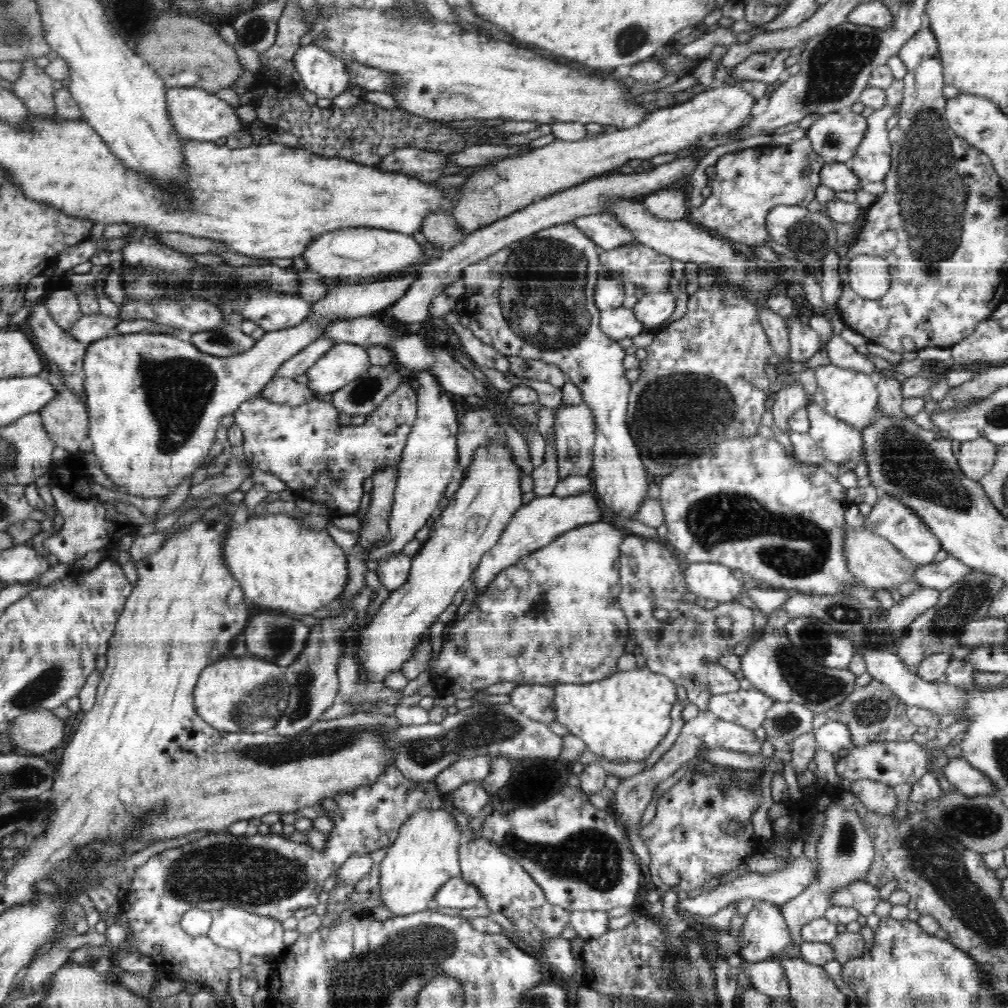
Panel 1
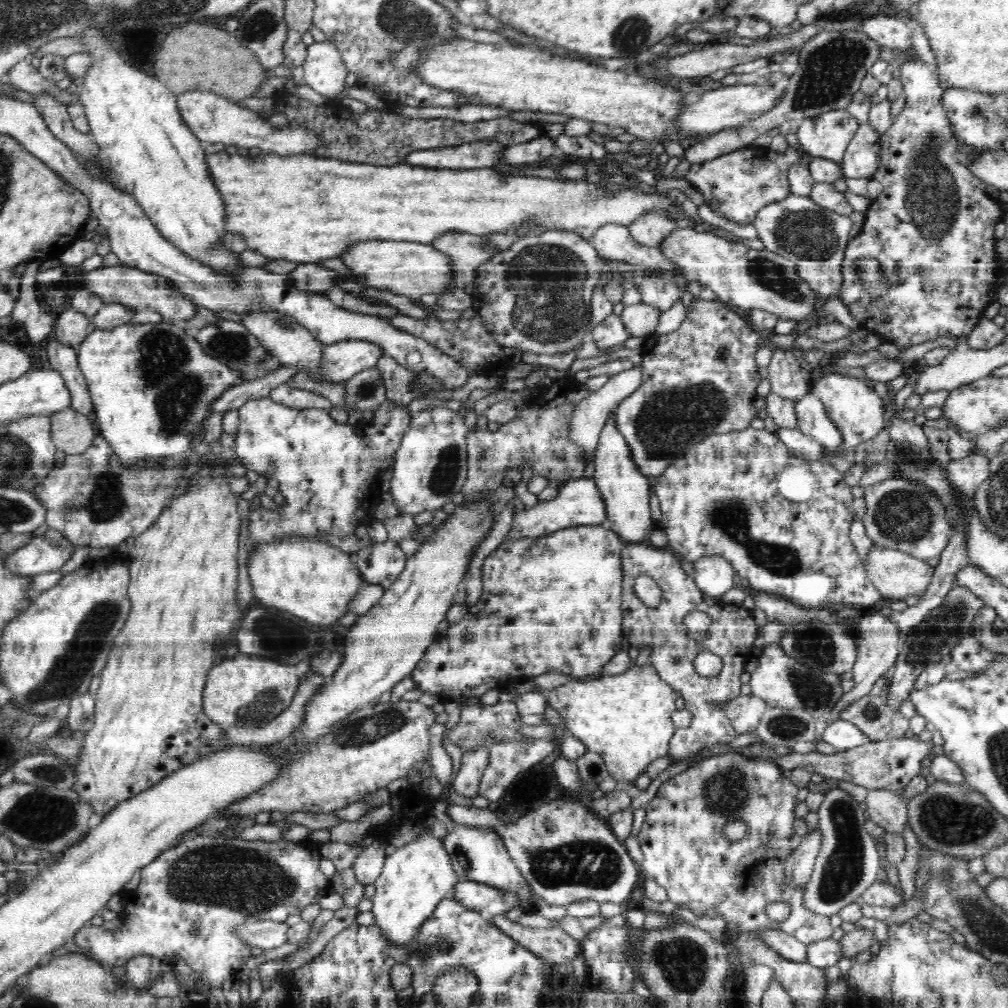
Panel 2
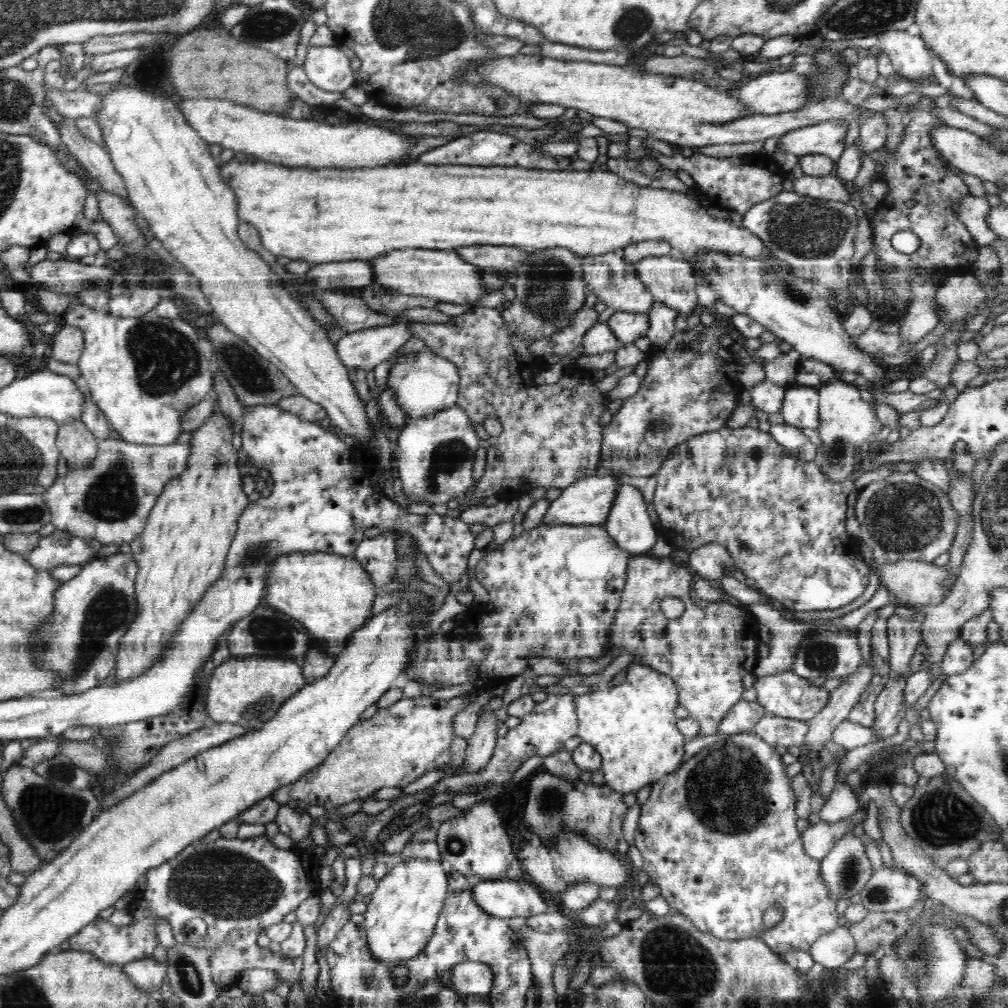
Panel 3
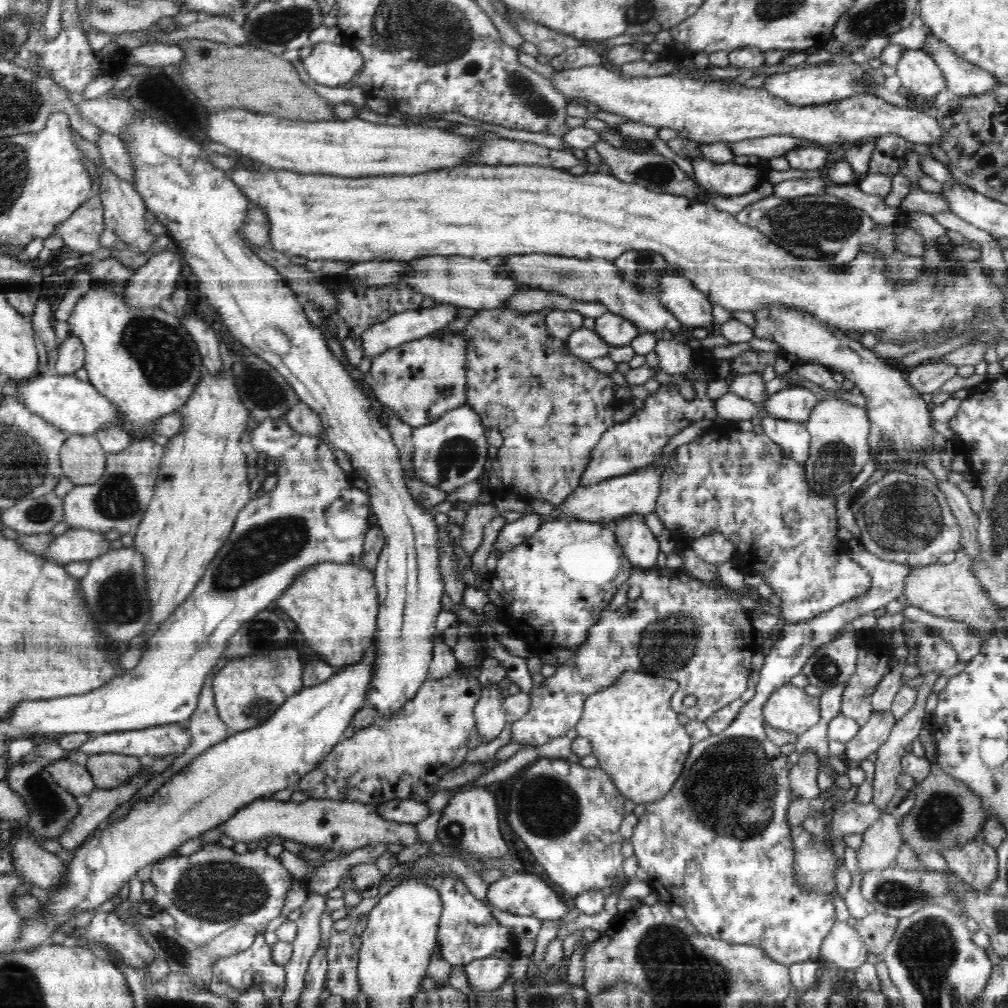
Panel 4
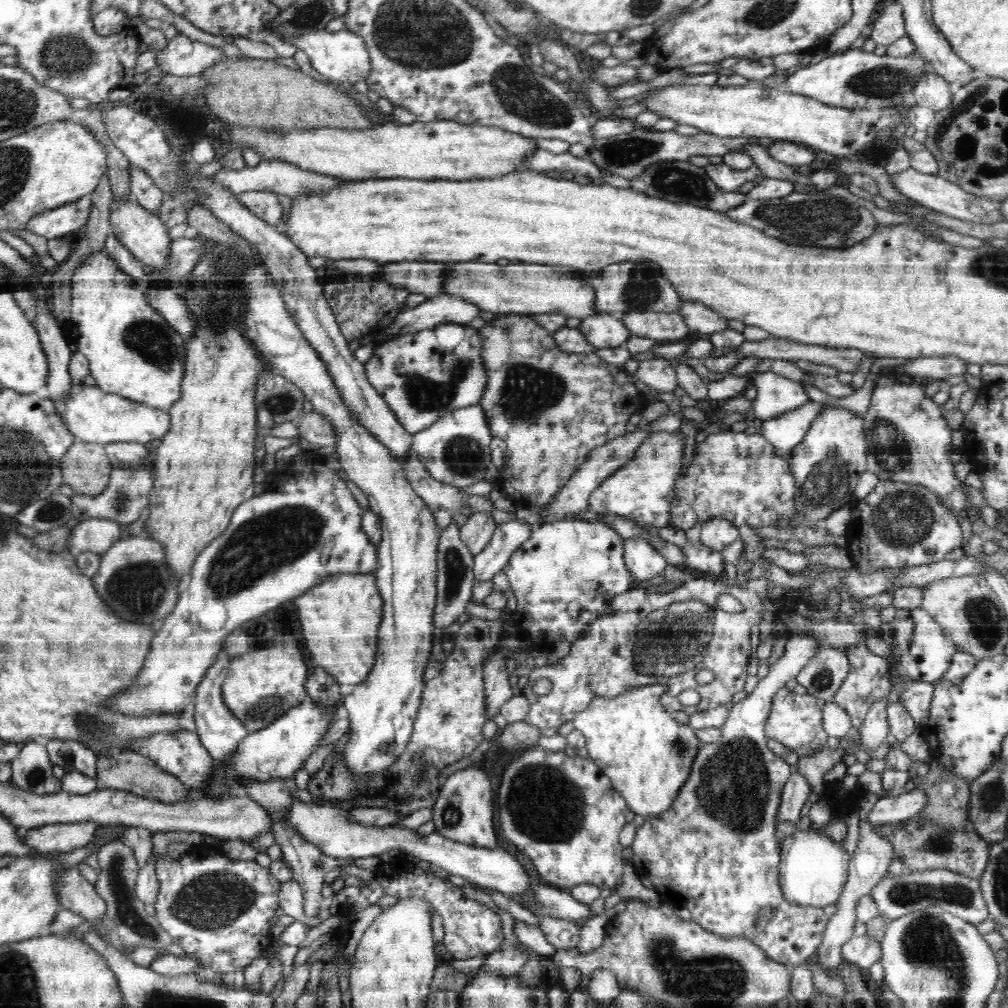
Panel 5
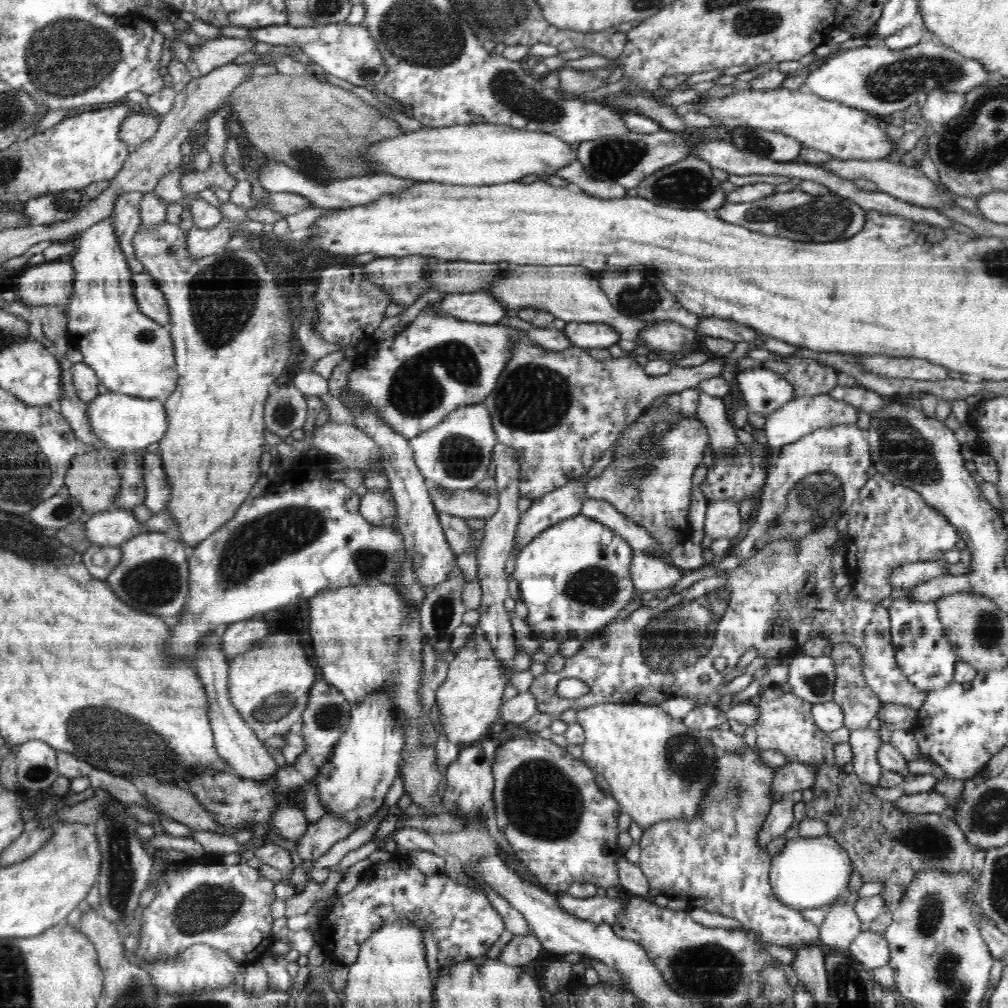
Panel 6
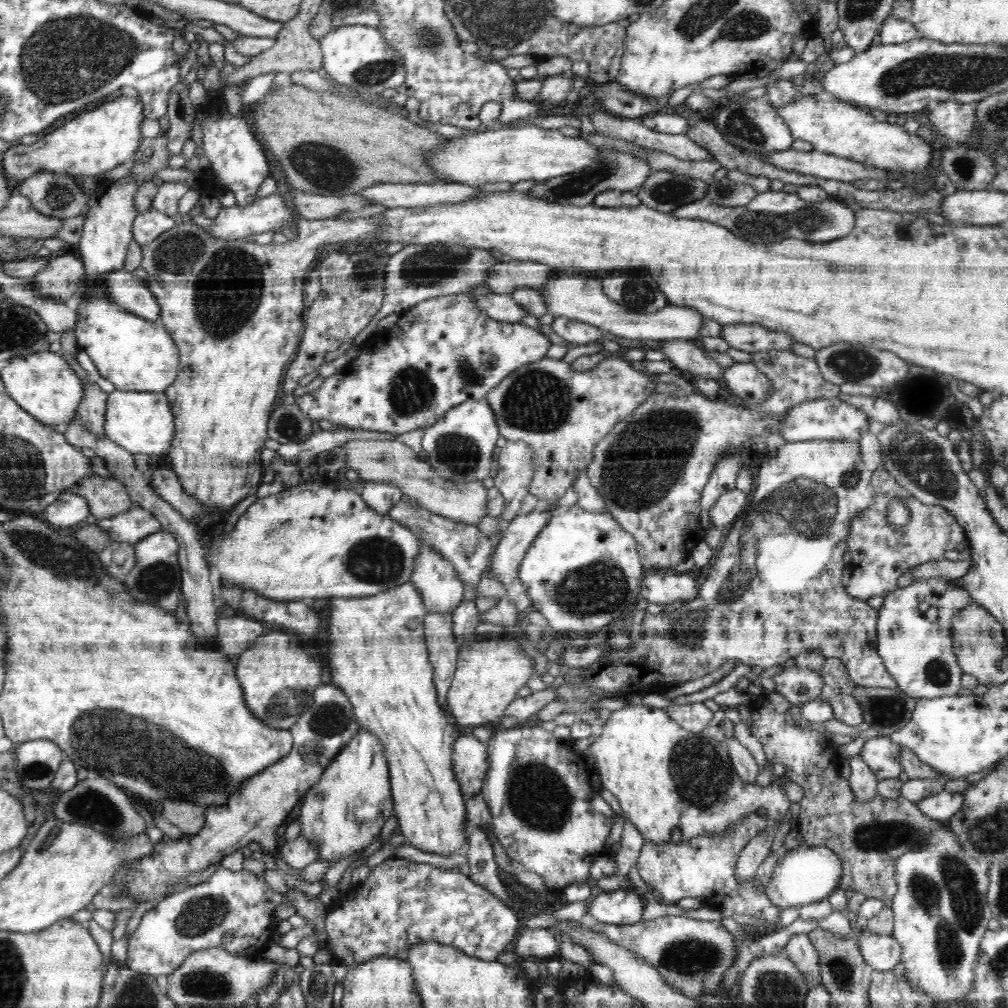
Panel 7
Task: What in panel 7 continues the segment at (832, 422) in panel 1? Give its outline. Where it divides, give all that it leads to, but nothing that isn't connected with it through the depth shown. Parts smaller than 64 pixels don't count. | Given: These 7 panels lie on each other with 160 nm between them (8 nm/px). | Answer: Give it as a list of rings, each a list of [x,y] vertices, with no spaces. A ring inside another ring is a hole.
[[[735,362],[723,369],[725,384],[742,399],[742,405],[756,408],[771,391],[771,382],[751,362]]]

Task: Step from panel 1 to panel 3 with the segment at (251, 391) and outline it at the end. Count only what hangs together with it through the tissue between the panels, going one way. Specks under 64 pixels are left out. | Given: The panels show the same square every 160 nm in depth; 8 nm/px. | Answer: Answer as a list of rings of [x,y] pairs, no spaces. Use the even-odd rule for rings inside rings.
[[[84,305],[71,306],[64,312],[66,323],[70,326],[79,328],[83,332],[84,350],[80,354],[77,362],[81,371],[81,383],[85,385],[85,389],[91,394],[91,400],[99,406],[99,409],[106,415],[112,429],[118,433],[120,440],[129,444],[137,444],[137,446],[168,446],[176,442],[180,434],[182,434],[182,416],[187,410],[197,405],[213,388],[213,376],[220,373],[218,363],[216,363],[216,355],[212,351],[210,340],[206,340],[197,330],[184,320],[176,317],[173,319],[162,318],[156,311],[151,310],[142,316],[136,318],[120,318],[116,317],[108,311],[105,313],[98,312],[94,308]]]

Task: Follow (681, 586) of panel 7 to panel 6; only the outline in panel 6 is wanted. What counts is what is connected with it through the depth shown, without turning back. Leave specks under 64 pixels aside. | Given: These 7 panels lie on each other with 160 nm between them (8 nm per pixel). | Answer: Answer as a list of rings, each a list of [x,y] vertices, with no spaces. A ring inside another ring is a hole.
[[[633,551],[630,573],[633,585],[639,593],[672,588],[684,575],[682,570],[672,566],[668,560],[646,555],[644,551]]]

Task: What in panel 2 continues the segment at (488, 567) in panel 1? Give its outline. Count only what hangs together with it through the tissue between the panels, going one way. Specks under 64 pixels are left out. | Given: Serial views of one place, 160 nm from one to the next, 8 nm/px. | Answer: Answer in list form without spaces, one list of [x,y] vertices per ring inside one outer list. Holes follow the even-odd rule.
[[[583,477],[564,484],[558,496],[553,500],[538,502],[531,509],[514,514],[512,528],[510,528],[504,541],[539,539],[542,535],[547,535],[563,528],[606,524],[606,518],[605,503],[598,491],[596,481],[593,478]]]

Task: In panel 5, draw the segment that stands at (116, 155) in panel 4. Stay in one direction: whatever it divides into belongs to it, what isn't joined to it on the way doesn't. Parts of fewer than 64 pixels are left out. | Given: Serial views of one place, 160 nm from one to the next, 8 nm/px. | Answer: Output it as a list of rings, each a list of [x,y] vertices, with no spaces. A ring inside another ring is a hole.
[[[130,166],[130,192],[140,206],[143,206],[152,215],[158,215],[162,202],[166,199],[156,183],[140,167]]]

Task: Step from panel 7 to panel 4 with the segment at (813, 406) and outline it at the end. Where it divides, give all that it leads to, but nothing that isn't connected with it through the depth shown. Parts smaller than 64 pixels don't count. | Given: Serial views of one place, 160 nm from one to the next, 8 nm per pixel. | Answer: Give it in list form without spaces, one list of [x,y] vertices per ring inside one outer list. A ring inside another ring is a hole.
[[[762,416],[763,434],[778,444],[784,456],[804,465],[810,458],[810,434],[805,424]]]

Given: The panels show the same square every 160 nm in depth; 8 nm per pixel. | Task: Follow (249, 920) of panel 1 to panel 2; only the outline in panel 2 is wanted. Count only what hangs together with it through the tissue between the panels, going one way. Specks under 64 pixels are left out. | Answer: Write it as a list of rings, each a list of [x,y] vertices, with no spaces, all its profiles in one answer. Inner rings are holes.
[[[257,921],[247,923],[237,929],[238,937],[251,948],[274,950],[287,942],[289,926],[279,921]]]

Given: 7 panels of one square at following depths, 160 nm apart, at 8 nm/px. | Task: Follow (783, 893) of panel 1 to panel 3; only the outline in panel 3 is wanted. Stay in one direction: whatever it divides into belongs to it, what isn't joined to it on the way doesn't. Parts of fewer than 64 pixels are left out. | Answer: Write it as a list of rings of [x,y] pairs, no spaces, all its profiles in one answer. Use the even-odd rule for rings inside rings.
[[[860,808],[849,819],[835,823],[820,821],[801,832],[803,849],[808,856],[821,861],[858,823],[864,822],[867,811]]]

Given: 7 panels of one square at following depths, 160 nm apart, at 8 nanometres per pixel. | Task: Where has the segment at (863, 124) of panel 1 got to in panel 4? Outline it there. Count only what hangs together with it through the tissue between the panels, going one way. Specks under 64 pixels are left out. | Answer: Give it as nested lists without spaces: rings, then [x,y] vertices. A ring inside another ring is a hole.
[[[772,135],[730,143],[734,155],[771,160],[782,157],[795,148],[808,146],[805,139],[790,135]]]

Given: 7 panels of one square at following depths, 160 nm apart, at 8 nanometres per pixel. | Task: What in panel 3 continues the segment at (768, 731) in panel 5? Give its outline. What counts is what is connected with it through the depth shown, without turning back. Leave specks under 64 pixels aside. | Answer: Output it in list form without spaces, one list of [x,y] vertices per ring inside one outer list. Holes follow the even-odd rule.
[[[792,669],[786,672],[776,672],[770,676],[757,677],[753,687],[757,692],[757,702],[764,707],[766,713],[794,720],[809,721],[816,717],[828,704],[830,696],[830,692],[822,686],[812,685],[810,679],[798,676]]]

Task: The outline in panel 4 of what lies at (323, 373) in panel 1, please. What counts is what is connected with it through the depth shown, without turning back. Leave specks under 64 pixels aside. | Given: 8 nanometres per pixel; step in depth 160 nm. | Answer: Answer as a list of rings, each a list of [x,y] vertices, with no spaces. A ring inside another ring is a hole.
[[[438,303],[432,307],[420,307],[414,310],[404,311],[400,314],[392,315],[384,322],[374,324],[368,328],[362,335],[362,347],[364,347],[364,356],[372,358],[377,354],[382,354],[391,348],[396,348],[404,342],[410,342],[424,336],[431,335],[433,332],[448,326],[450,322],[454,322],[458,316],[458,307],[448,303]]]

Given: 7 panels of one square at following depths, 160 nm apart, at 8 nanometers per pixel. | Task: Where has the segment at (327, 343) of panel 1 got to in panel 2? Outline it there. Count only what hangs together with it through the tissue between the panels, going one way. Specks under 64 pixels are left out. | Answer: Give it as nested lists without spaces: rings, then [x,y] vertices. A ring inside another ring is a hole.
[[[279,364],[276,370],[272,370],[264,378],[260,377],[256,378],[256,380],[240,381],[233,384],[211,404],[209,414],[214,414],[214,412],[226,413],[229,410],[238,411],[248,400],[268,397],[275,386],[285,383],[291,376],[296,375],[298,371],[291,366]]]

